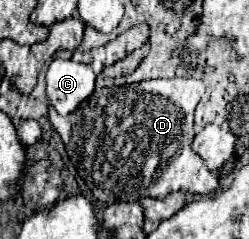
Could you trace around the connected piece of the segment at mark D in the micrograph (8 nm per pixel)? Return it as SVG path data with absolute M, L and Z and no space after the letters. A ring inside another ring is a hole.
M151 79L141 83L131 83L123 87L103 87L95 89L93 95L83 101L77 111L69 115L59 115L53 105L49 105L47 119L53 129L61 135L67 155L75 165L77 173L83 177L93 197L103 203L115 201L139 201L143 197L165 199L169 193L211 193L219 189L219 178L211 173L197 153L191 151L195 137L193 111L205 93L205 85L199 79ZM91 101L105 101L103 109L91 107Z

